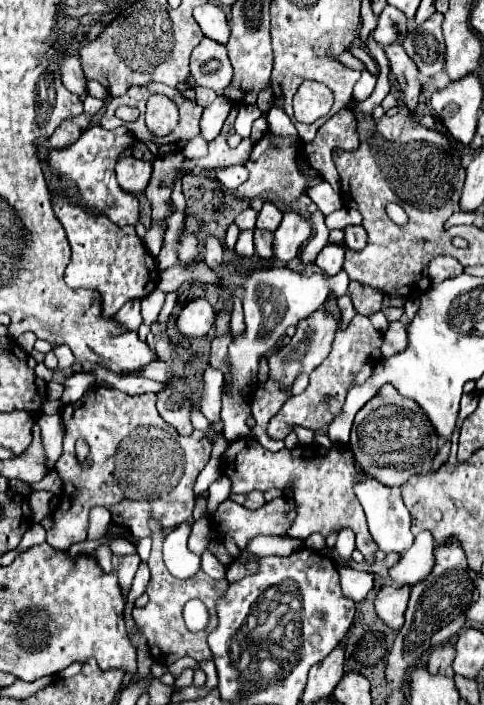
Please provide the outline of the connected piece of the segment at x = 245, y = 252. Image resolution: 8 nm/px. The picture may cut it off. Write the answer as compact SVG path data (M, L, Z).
M242 231L236 243L238 257L252 257L254 255L254 243L252 243L252 231Z

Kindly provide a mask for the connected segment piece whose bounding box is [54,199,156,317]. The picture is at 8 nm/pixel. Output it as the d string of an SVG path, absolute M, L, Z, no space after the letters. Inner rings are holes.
M54 199L54 213L66 229L72 259L64 281L70 287L88 287L102 295L102 315L112 317L124 303L144 299L156 287L156 259L148 255L133 226L118 227L108 217L94 217L66 199Z

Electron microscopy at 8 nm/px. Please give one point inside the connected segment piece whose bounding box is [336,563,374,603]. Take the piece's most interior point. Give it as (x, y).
(355, 584)

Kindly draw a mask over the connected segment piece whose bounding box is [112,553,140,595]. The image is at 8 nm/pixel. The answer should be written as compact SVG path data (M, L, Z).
M138 553L122 555L122 557L114 555L112 565L118 569L118 579L120 579L122 593L128 595L128 593L130 593L130 587L132 587L132 579L134 579L134 575L136 575L136 569L138 569L138 565L140 565Z

